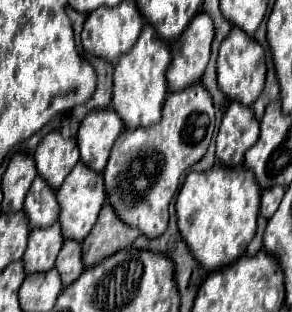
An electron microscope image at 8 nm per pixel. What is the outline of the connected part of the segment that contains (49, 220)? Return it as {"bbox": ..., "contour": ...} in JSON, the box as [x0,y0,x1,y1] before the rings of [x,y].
{"bbox":[22,176,60,228],"contour":[[[36,176],[32,182],[22,210],[28,218],[30,228],[46,228],[58,220],[60,206],[56,202],[56,194],[40,176]]]}

